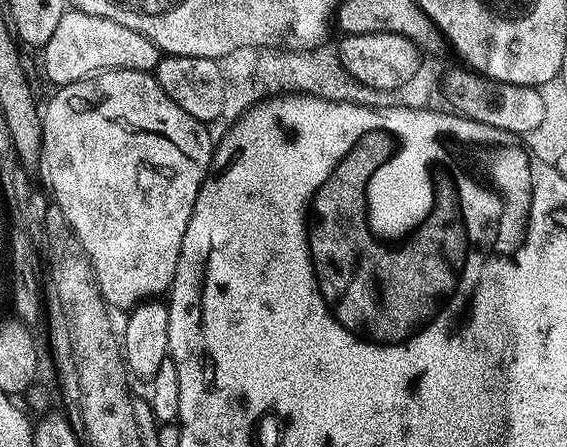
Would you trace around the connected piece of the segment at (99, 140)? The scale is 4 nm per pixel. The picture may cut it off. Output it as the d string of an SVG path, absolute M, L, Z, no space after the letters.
M109 69L107 73L97 73L94 77L84 77L69 85L61 85L55 92L56 94L49 99L48 106L43 106L42 109L39 180L42 179L48 184L48 189L52 192L51 200L58 207L62 207L62 215L70 223L76 238L82 243L94 267L96 282L104 300L113 310L135 310L141 303L159 298L171 290L174 271L178 267L178 255L182 251L182 235L186 235L186 223L190 223L190 215L198 199L198 191L212 168L214 137L212 141L211 135L208 134L209 126L205 122L194 119L194 115L186 115L186 111L182 111L182 107L178 107L178 103L174 103L174 99L170 99L166 91L162 91L162 87L152 73Z

